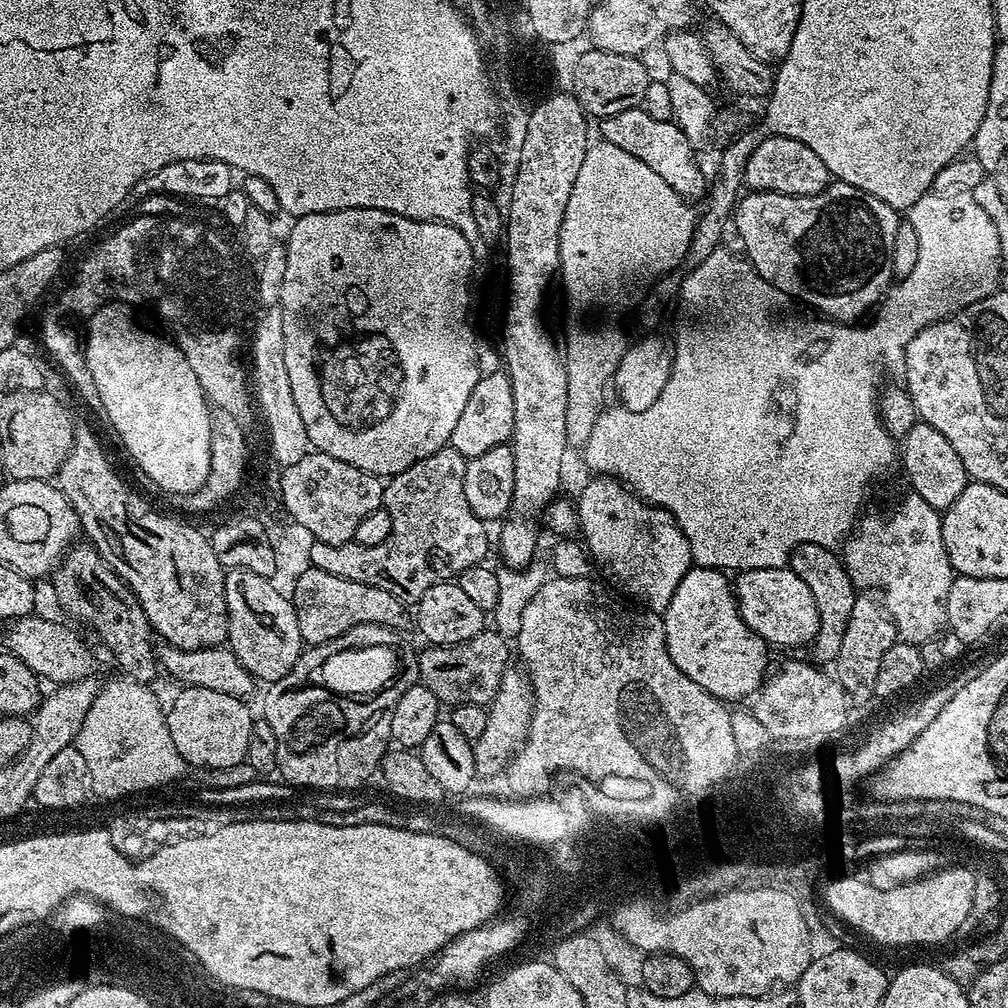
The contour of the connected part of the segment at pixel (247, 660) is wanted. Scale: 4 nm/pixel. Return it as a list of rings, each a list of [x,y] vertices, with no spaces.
[[[234,568],[224,574],[227,641],[238,662],[242,662],[257,681],[282,679],[299,662],[300,651],[306,648],[295,603],[289,597],[287,600],[272,583],[269,577],[254,574],[247,568]]]

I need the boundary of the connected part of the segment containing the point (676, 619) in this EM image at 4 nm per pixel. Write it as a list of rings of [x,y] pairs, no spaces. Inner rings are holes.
[[[691,567],[688,573],[678,582],[678,590],[670,598],[668,608],[662,614],[664,621],[664,641],[668,647],[670,658],[686,678],[698,682],[711,696],[725,702],[743,701],[760,688],[766,673],[769,671],[769,645],[761,636],[755,636],[740,617],[740,609],[736,606],[733,585],[727,580],[725,573],[719,568]]]

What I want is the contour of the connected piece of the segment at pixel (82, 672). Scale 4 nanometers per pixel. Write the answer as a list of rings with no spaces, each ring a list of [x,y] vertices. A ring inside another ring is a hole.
[[[40,614],[21,616],[19,620],[7,625],[8,633],[4,640],[8,643],[7,651],[27,666],[37,677],[49,680],[49,685],[59,686],[85,680],[93,675],[92,652],[71,632],[52,620],[43,620]]]

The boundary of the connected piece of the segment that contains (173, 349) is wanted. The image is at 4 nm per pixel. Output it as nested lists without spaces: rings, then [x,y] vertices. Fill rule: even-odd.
[[[104,306],[87,321],[88,366],[98,388],[103,415],[108,415],[113,430],[120,435],[133,462],[162,491],[177,496],[196,492],[206,482],[211,470],[209,401],[180,349],[167,339],[159,340],[154,333],[139,328],[123,310],[120,306]]]

